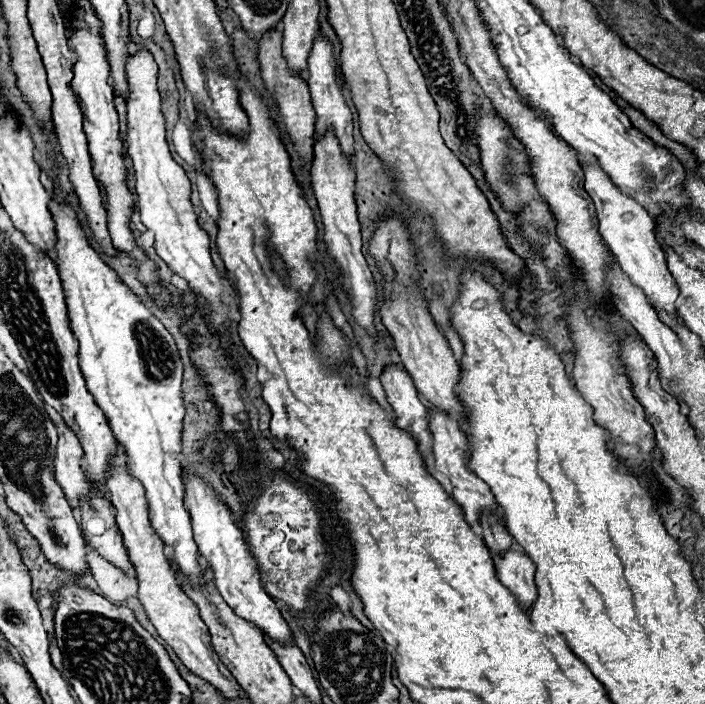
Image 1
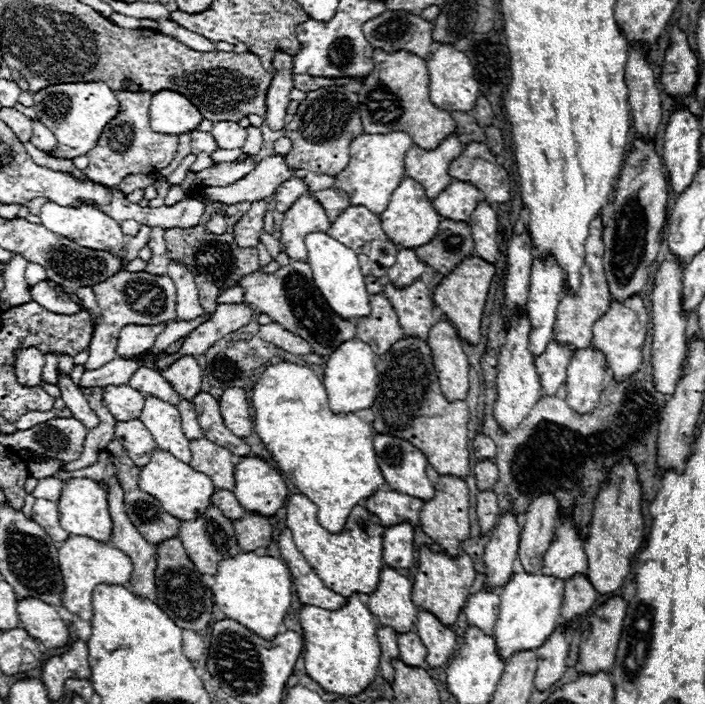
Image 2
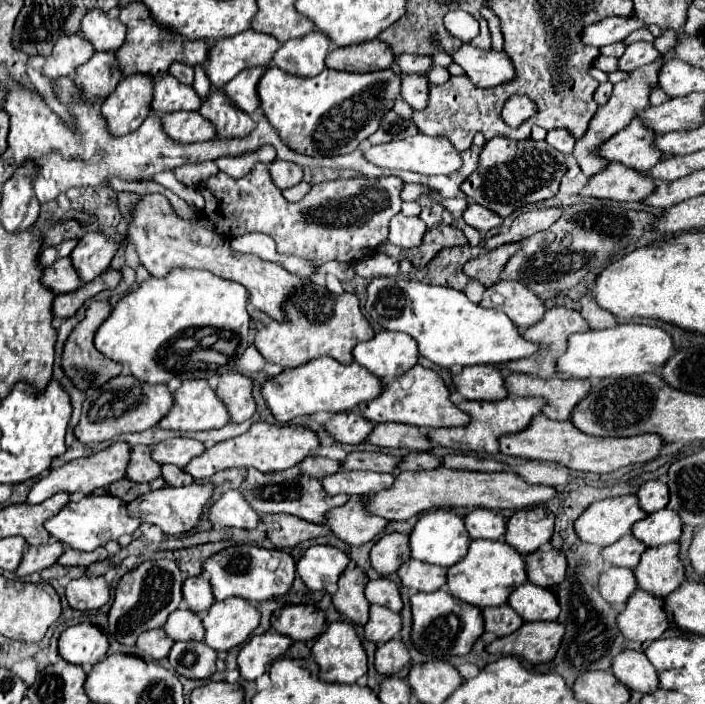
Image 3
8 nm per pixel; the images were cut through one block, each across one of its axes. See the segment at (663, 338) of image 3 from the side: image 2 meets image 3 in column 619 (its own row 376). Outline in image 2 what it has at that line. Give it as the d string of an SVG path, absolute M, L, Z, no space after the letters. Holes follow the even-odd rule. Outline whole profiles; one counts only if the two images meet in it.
M348 340L328 356L322 382L328 392L330 410L334 414L352 414L356 410L366 410L374 404L376 392L378 392L378 384L376 384L378 372L376 372L374 358L376 358L376 354L362 340Z

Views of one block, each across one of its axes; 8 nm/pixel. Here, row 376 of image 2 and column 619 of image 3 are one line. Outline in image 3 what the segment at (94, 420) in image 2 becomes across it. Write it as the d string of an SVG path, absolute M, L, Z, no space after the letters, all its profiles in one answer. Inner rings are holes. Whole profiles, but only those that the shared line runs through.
M634 42L626 48L626 52L622 54L622 58L618 60L618 70L622 72L632 72L648 62L654 62L660 56L660 52L648 44L648 42Z

